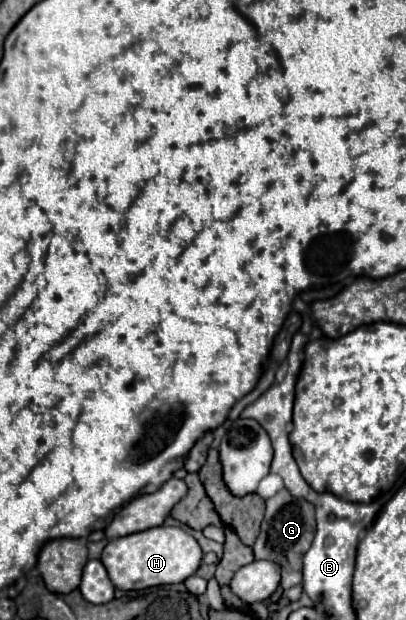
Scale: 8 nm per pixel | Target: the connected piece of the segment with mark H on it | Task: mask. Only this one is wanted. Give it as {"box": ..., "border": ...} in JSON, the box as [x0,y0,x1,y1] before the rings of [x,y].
{"box":[102,527,202,591],"border":[[[152,527],[140,533],[112,539],[102,551],[102,563],[110,575],[114,587],[122,591],[148,589],[156,585],[182,583],[192,577],[202,563],[202,549],[198,541],[180,527]]]}

